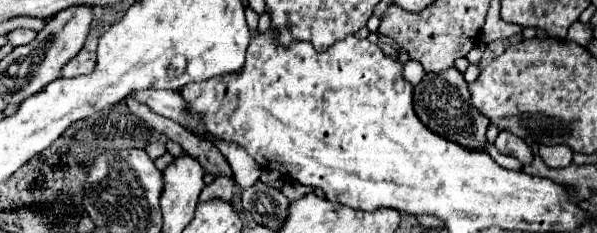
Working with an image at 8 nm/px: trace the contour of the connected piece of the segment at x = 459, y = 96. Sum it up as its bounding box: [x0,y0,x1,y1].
[414,67,490,149]

